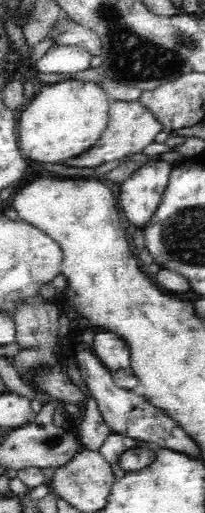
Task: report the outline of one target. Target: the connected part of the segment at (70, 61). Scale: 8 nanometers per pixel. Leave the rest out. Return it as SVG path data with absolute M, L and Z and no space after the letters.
M53 45L34 63L37 72L72 74L90 69L93 56L76 45Z

